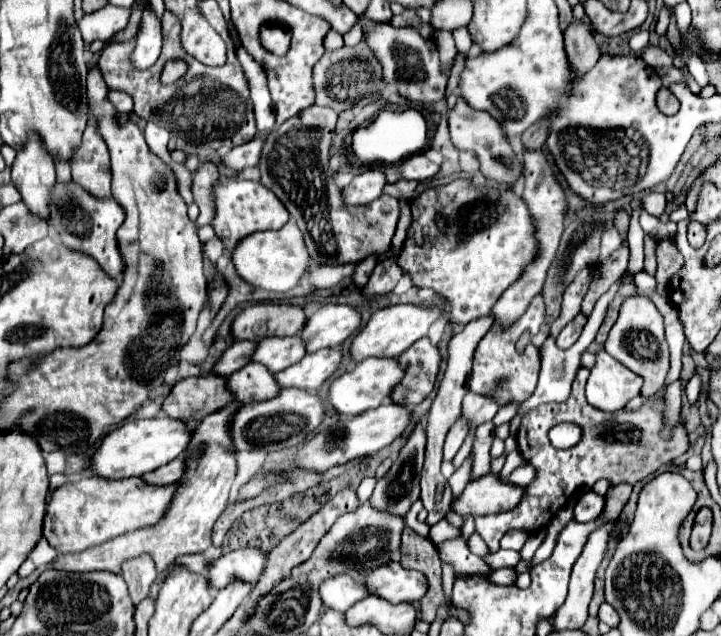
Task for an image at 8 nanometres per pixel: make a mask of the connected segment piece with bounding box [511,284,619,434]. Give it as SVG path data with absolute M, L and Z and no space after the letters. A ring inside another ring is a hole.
M613 284L613 286L597 300L597 304L595 304L595 308L593 308L593 312L591 312L591 316L589 316L589 320L587 320L587 324L585 324L583 334L579 336L579 340L577 340L571 348L559 350L553 336L549 336L549 338L543 342L543 346L541 346L541 374L539 374L537 390L535 390L535 394L533 394L531 398L527 398L527 400L521 404L521 410L519 410L517 416L511 420L511 434L517 434L521 416L523 416L527 410L531 410L531 408L535 408L535 406L539 406L539 404L543 404L543 402L565 402L565 400L569 398L569 394L571 394L571 384L573 384L573 380L575 380L575 376L577 376L577 370L581 368L581 354L583 354L583 352L587 350L587 346L593 342L593 338L595 338L595 334L597 334L597 330L599 330L599 326L601 326L601 322L603 322L603 318L605 318L605 310L607 310L607 306L609 306L609 302L611 302L611 296L615 296L617 290L619 290L619 284Z

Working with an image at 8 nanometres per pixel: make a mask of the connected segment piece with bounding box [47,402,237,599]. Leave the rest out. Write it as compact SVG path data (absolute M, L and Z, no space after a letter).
M235 402L227 410L219 410L219 414L211 414L203 418L193 428L191 442L183 452L185 472L179 478L179 488L165 512L165 516L149 528L127 532L117 536L101 546L79 554L59 554L47 568L65 570L65 572L91 572L91 570L107 570L113 574L121 574L121 564L129 558L149 554L157 566L157 578L150 587L148 597L156 599L158 592L165 580L165 568L173 558L179 554L197 554L205 552L211 546L211 528L227 506L231 482L235 478L235 448L231 446L231 438L227 434L227 426L231 426L231 414L237 410Z

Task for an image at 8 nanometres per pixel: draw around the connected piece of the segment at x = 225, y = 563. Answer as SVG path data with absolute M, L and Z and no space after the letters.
M241 548L221 554L219 558L209 560L207 582L217 590L233 582L233 578L243 578L243 582L251 582L255 586L259 574L263 572L263 562L265 554L257 548Z

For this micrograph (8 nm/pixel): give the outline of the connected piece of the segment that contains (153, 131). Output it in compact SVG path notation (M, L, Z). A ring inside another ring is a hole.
M147 122L147 126L145 126L145 140L147 140L149 148L151 148L159 158L165 158L163 154L169 154L169 150L167 150L169 128L167 128L167 126L159 126L159 124L155 124L155 122Z

